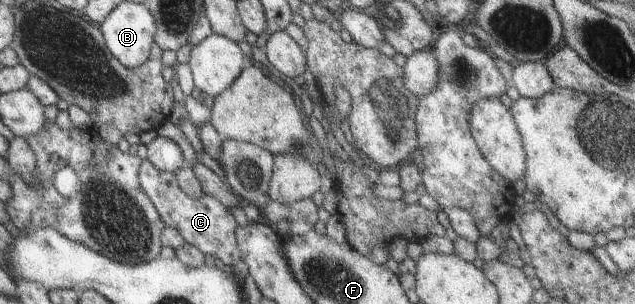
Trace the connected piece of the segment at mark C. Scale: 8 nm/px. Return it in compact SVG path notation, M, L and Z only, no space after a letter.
M142 160L137 171L137 184L143 191L143 194L148 197L150 203L154 206L156 213L166 226L176 229L183 237L186 244L197 247L203 255L212 255L218 264L228 268L231 264L240 260L240 252L236 246L234 238L234 229L236 229L236 221L232 214L224 207L215 197L208 194L202 194L200 197L188 197L177 184L175 175L172 172L163 172L156 169L148 160Z

